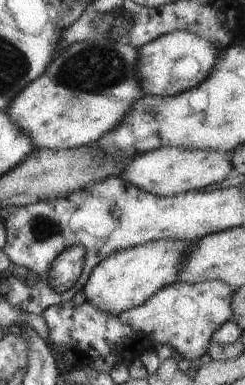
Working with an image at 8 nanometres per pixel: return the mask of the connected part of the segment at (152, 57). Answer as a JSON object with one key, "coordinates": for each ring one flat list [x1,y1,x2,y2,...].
{"coordinates":[[177,30,137,49,137,76,143,95,176,96,201,84,215,68,221,48,215,42,187,30]]}

